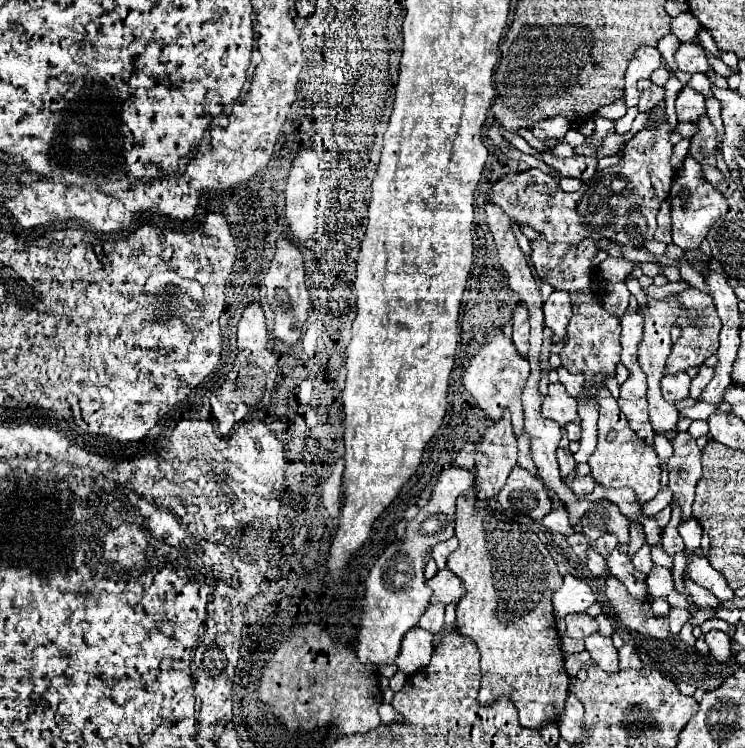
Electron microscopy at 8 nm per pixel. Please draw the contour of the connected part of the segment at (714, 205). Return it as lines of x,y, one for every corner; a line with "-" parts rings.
686,157
682,175
674,179
670,189
670,201
672,201
672,243
682,247
684,251
698,249
714,221
724,217
724,213
728,211
728,201
724,201
724,197
720,197
720,193
716,193
716,189
712,189
704,181
700,165
692,157

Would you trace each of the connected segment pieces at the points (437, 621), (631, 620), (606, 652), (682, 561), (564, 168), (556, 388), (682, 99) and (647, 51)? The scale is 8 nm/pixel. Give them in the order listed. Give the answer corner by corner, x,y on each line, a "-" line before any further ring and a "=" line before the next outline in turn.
432,603
426,607
424,615
420,617
418,627
430,631
430,633
438,633
444,625
444,605
442,603
=
606,579
606,597
612,603
618,619
632,631
654,639
667,639
670,637
668,617
652,615
648,599
632,597
626,587
616,579
=
594,633
584,639
586,651
592,655
592,659
608,673
618,671
618,651
612,645
612,637
604,637
600,633
=
678,551
678,553
674,555
674,569
672,569
674,585
676,585
678,593
682,593
684,597
690,599
690,595
688,595
688,591
686,591
686,587
684,587
684,581
682,581
682,573
684,573
684,569
686,569
686,553
684,553
684,551
=
544,149
542,159
546,165
554,167
562,177
576,177
582,181
588,181
598,167
598,159
596,157
584,157
584,155
572,155
566,159
560,159
556,155
552,155
550,149
=
554,383
548,385
548,393
542,401
542,415
546,419
556,421
560,427
564,427
566,423
574,421
580,423
580,415
578,415
578,403
574,397
570,397
564,389
562,383
=
686,85
678,93
678,99
676,99
676,115
678,115
678,121
692,121
700,115
706,115
706,105
704,105
702,93
698,93
=
638,47
634,59
626,69
626,79
648,79
654,69
662,65
662,57
656,47

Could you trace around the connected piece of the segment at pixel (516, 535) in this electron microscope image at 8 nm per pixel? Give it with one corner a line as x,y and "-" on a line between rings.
476,491
462,493
456,505
456,537
460,547
450,553
448,569
466,585
464,599
458,601
456,627
464,637
470,637
482,655
482,685
478,701
488,705
500,695
508,695
520,713
520,725
540,729
556,721
564,711
570,677
564,669
564,655
560,651
560,635
556,631
556,617
552,613
552,595
562,585
558,567
536,535
536,521
522,513
504,513
492,509
476,509

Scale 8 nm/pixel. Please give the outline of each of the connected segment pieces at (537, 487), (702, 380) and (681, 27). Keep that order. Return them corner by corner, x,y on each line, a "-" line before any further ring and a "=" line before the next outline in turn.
522,467
512,469
506,485
500,489
496,499
502,509
524,511
524,515
536,521
550,513
550,497
544,483
540,481
540,477
=
702,365
698,375
692,379
692,387
690,387
690,397
692,399
698,399
700,393
704,391
704,387
710,383
710,379
714,377
714,368
708,367
708,365
=
682,13
682,15
678,15
678,17
672,19
672,25
670,27
672,27
672,33
682,43
686,43
686,41
692,41
692,37
698,33
700,23
690,13

